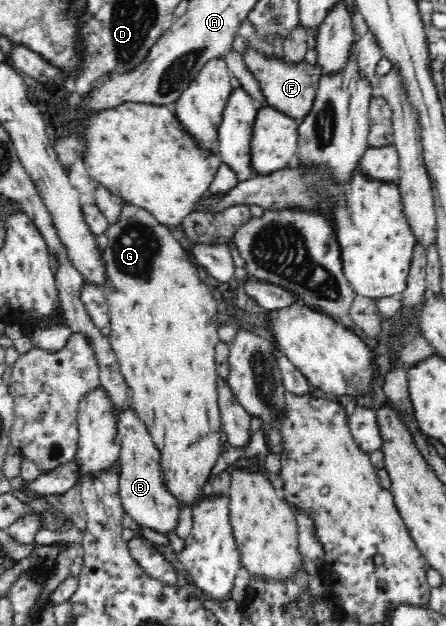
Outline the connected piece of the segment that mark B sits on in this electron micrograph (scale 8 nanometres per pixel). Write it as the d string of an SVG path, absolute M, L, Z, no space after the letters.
M116 409L118 417L119 441L121 452L120 463L120 498L122 506L138 524L149 528L157 534L176 532L180 520L180 499L168 489L168 479L164 477L162 468L162 454L156 447L151 433L145 423L142 423L133 409Z

